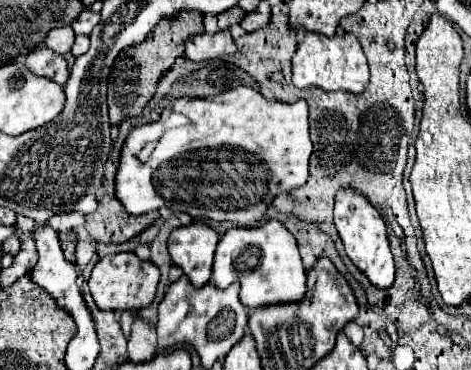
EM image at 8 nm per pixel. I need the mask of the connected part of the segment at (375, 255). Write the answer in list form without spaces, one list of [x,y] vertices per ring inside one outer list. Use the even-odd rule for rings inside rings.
[[[348,186],[340,188],[336,192],[334,224],[336,224],[336,230],[344,242],[344,250],[350,256],[350,260],[368,276],[368,280],[376,288],[390,288],[392,280],[394,280],[394,260],[392,260],[392,252],[390,252],[388,230],[386,230],[384,218],[370,204],[370,200],[354,188],[348,188]]]

